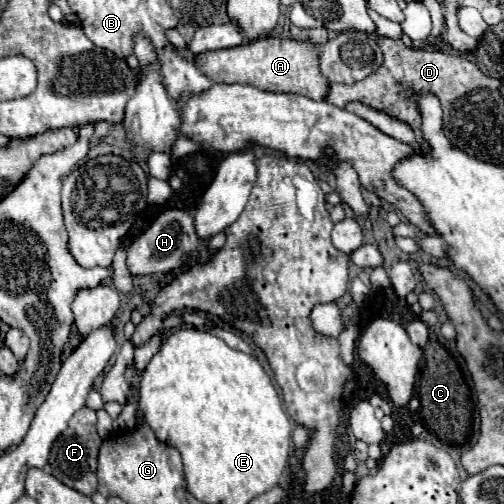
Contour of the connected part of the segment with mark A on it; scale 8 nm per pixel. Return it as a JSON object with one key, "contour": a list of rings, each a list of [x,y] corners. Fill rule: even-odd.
{"contour":[[[258,37],[240,47],[210,51],[196,57],[198,69],[214,83],[246,83],[262,91],[274,93],[298,93],[310,99],[326,99],[330,83],[320,75],[318,47],[310,41],[282,39],[282,37]]]}

